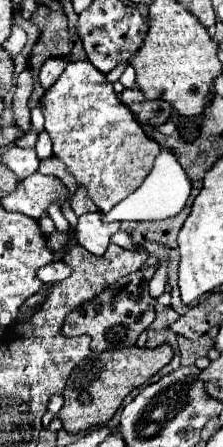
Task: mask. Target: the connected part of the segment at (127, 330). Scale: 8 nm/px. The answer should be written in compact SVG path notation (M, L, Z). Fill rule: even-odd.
M147 267L143 271L129 273L121 277L117 283L107 287L101 295L97 295L93 301L79 305L75 311L69 313L63 335L91 335L93 337L93 351L105 351L105 349L119 349L119 347L131 347L135 345L137 337L153 323L155 319L155 299L149 295L147 283L153 277L155 267Z

